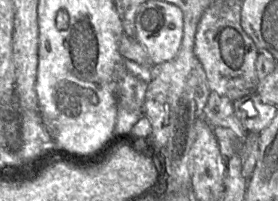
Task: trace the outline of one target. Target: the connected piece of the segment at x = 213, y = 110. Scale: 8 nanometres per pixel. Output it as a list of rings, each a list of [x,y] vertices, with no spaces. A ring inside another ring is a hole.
[[[211,91],[204,109],[204,117],[210,127],[228,127],[240,139],[246,140],[248,131],[236,116],[233,101],[228,97]]]

